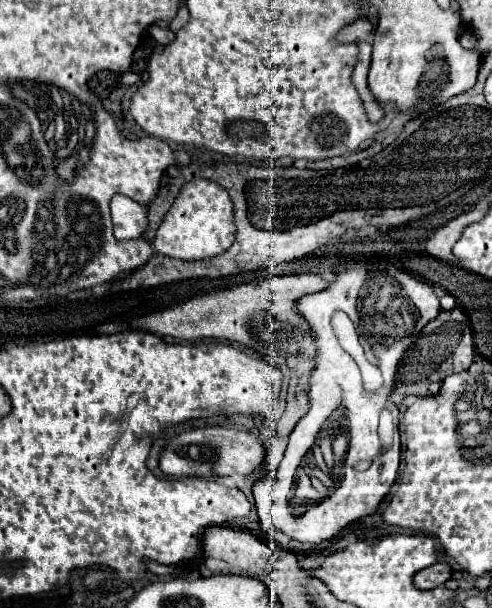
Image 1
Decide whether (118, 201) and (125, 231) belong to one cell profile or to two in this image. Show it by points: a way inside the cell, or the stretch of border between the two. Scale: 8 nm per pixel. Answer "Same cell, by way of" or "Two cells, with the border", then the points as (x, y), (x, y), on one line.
Same cell, by way of (128, 231)

